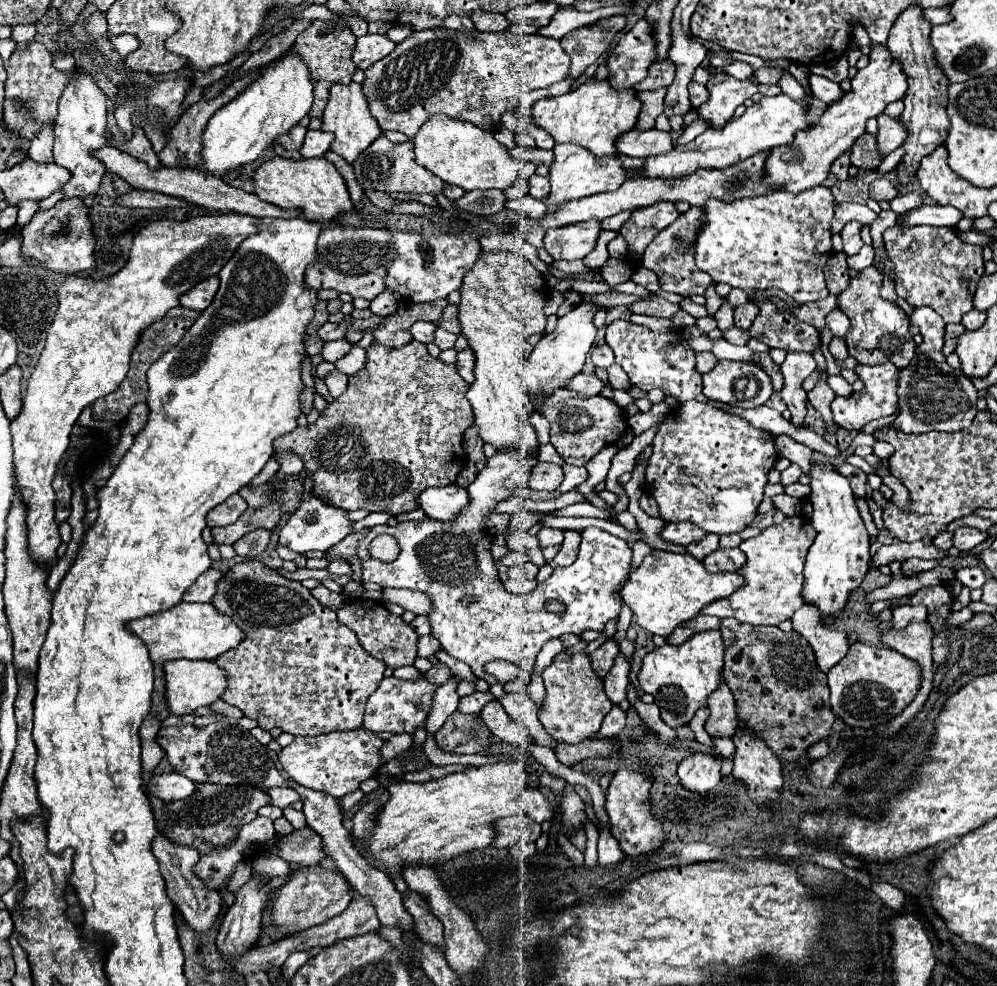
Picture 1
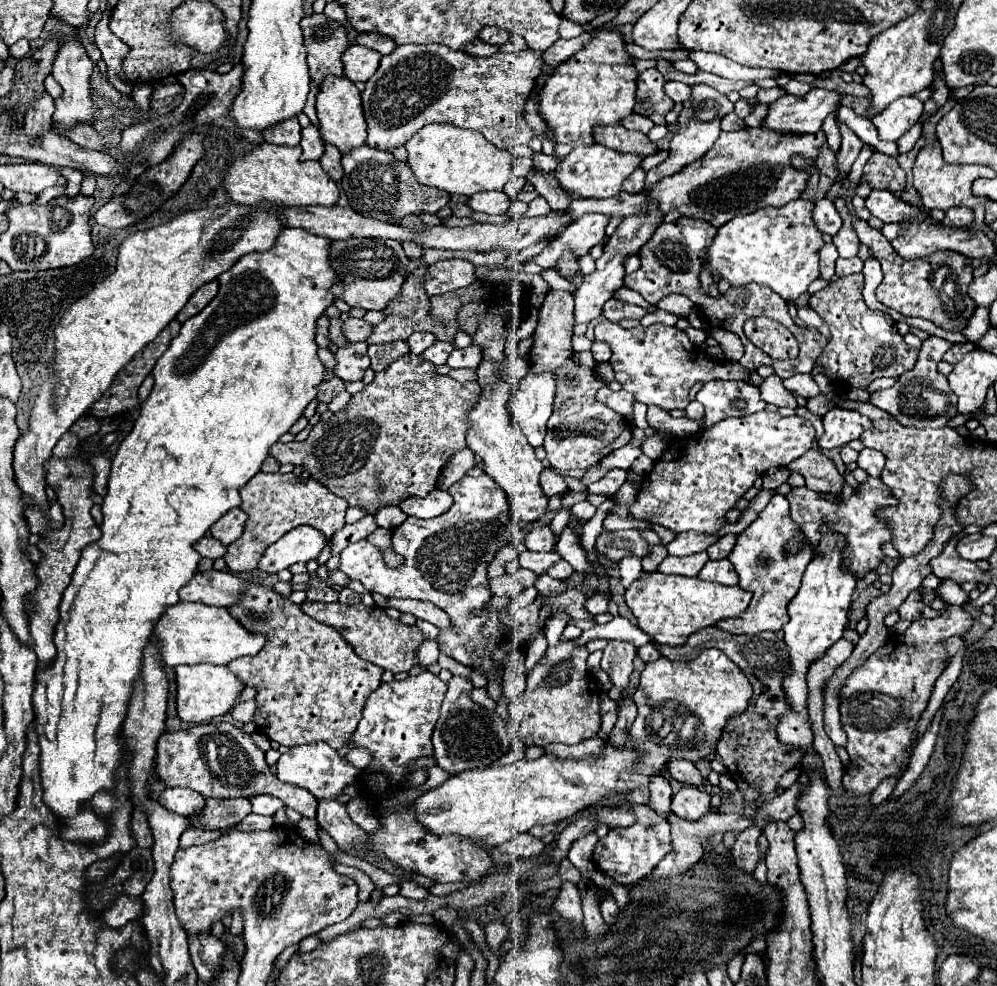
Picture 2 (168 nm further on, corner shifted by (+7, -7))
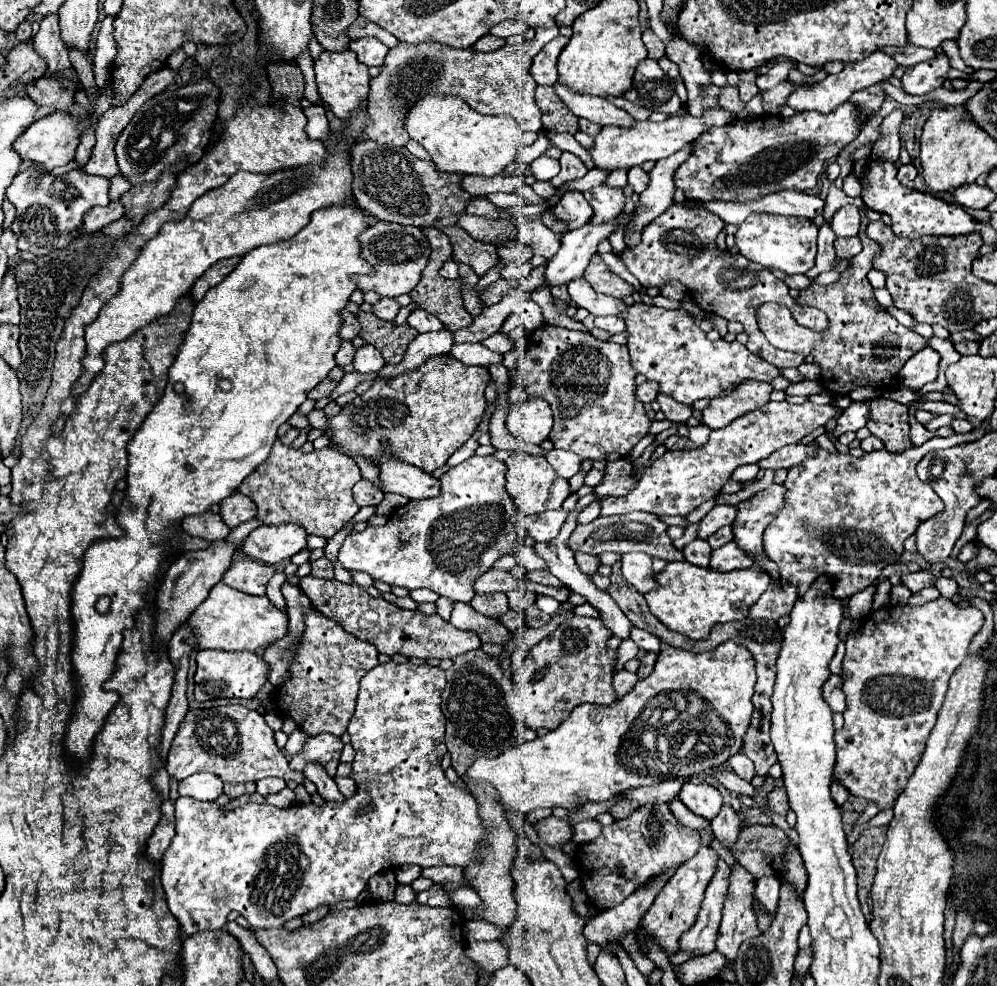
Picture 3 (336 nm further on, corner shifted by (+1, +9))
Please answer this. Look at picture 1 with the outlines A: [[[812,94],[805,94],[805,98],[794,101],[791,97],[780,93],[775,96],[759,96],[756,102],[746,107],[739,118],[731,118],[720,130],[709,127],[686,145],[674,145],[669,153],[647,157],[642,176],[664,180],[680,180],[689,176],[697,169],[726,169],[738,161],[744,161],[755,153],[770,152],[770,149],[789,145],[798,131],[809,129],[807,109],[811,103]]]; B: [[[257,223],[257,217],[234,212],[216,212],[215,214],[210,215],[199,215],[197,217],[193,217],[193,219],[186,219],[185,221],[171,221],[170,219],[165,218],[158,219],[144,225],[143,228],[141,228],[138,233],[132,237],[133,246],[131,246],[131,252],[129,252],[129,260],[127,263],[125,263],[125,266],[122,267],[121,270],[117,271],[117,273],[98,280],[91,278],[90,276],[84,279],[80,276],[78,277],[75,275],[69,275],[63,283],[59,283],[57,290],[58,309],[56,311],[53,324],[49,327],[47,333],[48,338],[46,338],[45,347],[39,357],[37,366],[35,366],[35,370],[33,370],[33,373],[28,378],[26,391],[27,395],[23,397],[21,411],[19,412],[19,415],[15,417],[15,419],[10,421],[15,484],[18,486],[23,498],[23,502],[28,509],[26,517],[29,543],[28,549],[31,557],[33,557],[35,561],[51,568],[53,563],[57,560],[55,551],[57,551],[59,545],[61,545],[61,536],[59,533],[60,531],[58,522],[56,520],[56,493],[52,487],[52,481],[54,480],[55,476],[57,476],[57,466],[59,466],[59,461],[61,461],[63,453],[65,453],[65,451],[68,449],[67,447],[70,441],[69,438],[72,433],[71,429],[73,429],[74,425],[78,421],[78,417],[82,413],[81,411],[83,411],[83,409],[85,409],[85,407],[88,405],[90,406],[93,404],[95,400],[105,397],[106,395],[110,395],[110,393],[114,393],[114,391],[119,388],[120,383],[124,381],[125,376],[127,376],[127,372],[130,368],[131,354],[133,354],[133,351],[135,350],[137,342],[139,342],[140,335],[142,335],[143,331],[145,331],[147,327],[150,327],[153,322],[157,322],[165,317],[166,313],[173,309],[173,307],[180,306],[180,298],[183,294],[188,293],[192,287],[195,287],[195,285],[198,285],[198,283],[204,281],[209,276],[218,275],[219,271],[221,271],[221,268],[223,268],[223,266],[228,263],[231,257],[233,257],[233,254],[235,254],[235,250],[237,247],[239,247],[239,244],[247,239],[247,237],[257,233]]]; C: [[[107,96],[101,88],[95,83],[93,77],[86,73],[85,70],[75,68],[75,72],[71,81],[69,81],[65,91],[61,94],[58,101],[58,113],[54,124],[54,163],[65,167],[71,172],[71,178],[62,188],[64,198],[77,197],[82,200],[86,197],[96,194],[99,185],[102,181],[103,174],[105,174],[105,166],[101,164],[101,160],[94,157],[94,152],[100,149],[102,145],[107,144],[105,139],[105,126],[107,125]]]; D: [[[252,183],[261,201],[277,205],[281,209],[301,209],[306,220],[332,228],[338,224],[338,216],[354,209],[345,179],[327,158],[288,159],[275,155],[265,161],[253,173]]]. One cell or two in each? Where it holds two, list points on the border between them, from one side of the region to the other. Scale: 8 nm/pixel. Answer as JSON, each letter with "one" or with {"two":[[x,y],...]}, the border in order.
{"A":"one","B":"one","C":"one","D":"one"}

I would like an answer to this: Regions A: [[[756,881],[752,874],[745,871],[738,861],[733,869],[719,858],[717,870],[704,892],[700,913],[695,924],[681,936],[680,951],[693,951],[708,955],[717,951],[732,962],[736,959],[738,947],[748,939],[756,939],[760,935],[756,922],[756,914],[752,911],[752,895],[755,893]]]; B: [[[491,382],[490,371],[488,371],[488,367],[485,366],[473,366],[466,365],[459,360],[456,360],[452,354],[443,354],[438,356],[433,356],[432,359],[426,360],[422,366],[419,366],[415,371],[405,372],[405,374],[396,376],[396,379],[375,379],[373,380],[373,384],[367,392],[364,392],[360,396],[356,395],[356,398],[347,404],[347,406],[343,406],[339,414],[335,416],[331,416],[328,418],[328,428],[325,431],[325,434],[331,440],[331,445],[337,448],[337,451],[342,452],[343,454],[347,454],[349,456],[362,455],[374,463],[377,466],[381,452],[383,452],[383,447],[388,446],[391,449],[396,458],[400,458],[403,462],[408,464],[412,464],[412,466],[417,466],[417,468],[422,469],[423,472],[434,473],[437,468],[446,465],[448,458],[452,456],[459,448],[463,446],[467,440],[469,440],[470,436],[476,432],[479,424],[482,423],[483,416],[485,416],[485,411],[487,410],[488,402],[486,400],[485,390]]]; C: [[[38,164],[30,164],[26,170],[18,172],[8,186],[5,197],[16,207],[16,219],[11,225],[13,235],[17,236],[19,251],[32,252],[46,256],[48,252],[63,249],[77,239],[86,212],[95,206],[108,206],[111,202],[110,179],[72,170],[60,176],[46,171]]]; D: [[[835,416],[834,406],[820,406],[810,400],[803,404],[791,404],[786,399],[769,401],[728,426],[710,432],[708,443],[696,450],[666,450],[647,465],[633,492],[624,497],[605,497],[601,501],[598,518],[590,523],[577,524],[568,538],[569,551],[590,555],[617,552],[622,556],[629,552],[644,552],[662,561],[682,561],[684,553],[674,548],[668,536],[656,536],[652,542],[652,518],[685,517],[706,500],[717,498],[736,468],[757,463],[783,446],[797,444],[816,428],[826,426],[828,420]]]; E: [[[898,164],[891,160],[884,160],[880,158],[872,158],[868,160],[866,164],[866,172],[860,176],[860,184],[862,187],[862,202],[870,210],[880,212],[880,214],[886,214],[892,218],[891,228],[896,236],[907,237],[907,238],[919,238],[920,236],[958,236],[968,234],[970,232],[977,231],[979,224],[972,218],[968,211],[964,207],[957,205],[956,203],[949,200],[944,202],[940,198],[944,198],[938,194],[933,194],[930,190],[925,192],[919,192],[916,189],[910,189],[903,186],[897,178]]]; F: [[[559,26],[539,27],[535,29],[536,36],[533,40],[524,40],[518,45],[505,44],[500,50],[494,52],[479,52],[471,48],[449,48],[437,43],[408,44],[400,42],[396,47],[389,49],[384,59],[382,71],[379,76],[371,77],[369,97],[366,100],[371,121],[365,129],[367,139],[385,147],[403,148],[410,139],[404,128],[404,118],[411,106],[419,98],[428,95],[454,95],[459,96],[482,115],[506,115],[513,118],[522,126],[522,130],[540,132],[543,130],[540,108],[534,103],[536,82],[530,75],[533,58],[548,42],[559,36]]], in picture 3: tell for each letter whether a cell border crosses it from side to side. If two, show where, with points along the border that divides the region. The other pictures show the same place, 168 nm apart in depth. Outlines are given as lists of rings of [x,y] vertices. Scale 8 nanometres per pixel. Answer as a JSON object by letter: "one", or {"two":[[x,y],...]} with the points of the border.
{"A":{"two":[[731,869],[726,898],[723,902],[722,915],[714,943],[715,950]]},"B":"one","C":"one","D":{"two":[[658,516],[650,511],[636,510],[620,515],[599,517]]},"E":"one","F":"one"}

